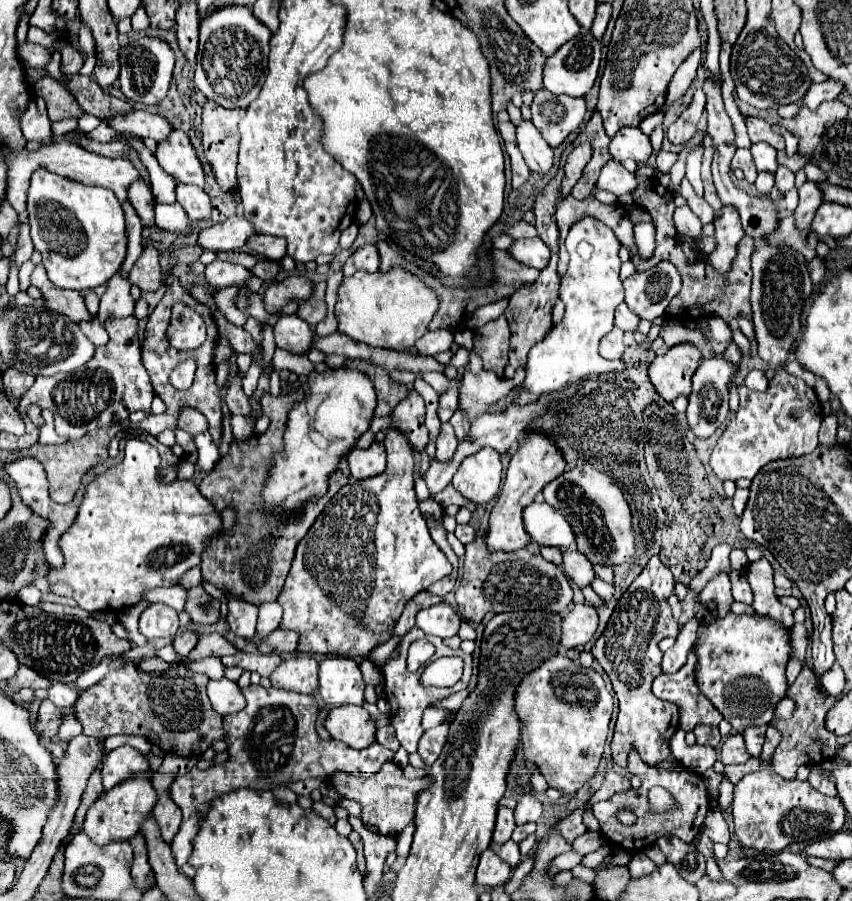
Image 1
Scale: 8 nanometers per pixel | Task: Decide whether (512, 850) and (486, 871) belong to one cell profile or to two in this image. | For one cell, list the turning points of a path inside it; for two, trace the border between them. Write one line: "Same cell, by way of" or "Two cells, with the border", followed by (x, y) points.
Two cells, with the border (489, 848), (505, 860), (512, 869)

